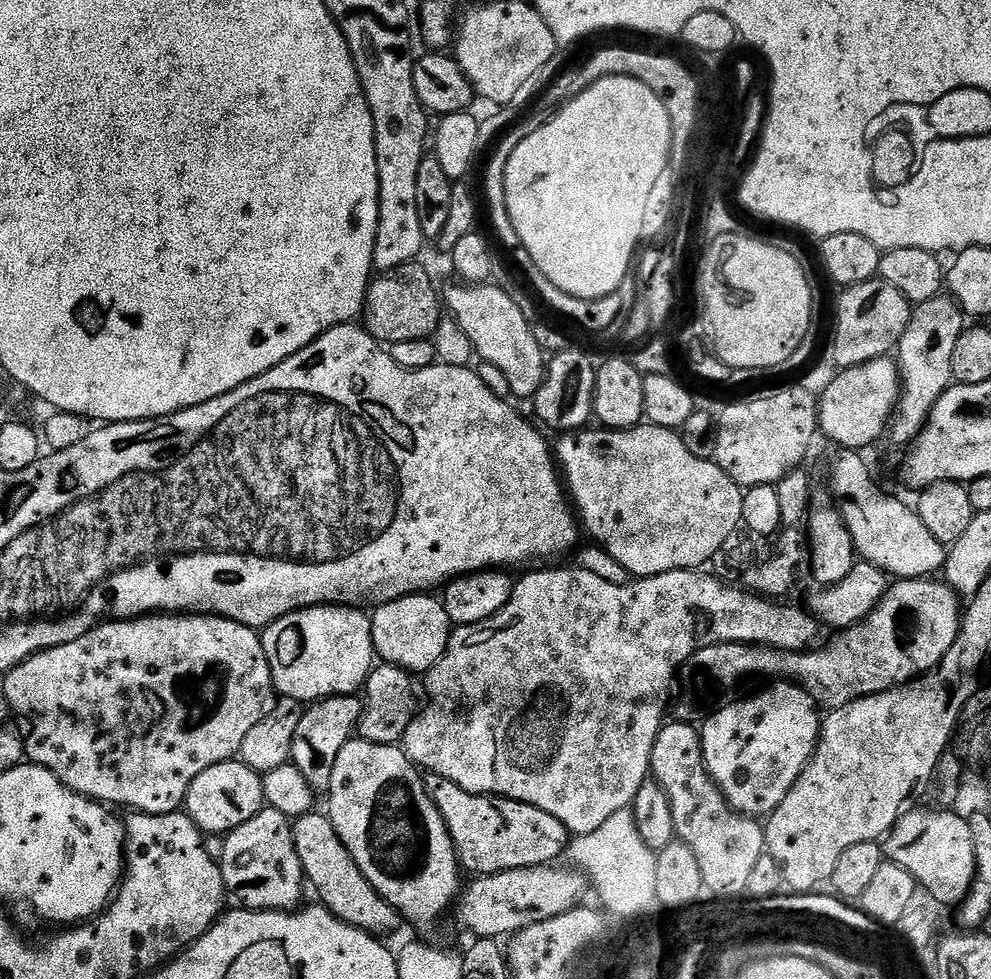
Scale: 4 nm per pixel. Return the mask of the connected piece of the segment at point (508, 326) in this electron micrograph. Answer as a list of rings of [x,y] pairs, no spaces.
[[[456,282],[456,285],[446,292],[446,308],[451,319],[462,326],[466,338],[470,338],[473,353],[480,360],[491,362],[506,374],[510,382],[512,396],[535,397],[542,386],[546,371],[546,353],[540,348],[532,333],[533,325],[524,317],[522,309],[516,305],[516,300],[508,292],[495,288],[495,283],[470,284]]]

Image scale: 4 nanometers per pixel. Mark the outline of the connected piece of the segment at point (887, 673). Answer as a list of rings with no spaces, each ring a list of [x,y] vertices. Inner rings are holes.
[[[936,578],[896,580],[865,620],[837,631],[834,635],[836,637],[829,644],[821,643],[809,651],[783,652],[781,648],[769,648],[766,644],[715,644],[699,648],[680,667],[678,695],[671,705],[671,715],[676,715],[673,717],[681,724],[703,721],[711,716],[718,706],[735,697],[739,693],[736,691],[747,682],[748,676],[772,676],[768,678],[794,683],[806,689],[813,702],[824,710],[841,708],[858,698],[882,694],[886,690],[897,688],[899,684],[905,684],[915,680],[917,676],[935,670],[942,658],[946,658],[946,650],[950,650],[950,646],[954,646],[958,638],[961,615],[961,597],[956,595],[956,591],[949,584]]]

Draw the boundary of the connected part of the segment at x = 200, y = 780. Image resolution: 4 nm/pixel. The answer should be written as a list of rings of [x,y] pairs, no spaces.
[[[239,758],[210,766],[210,770],[202,770],[202,774],[198,774],[194,782],[190,782],[190,790],[183,807],[187,816],[199,826],[201,832],[224,836],[242,826],[242,822],[250,822],[254,814],[258,814],[266,807],[261,773],[255,772],[249,764]]]

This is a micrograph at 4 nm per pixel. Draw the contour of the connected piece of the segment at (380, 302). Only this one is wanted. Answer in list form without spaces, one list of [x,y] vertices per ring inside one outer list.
[[[420,262],[403,264],[392,272],[377,275],[369,283],[368,294],[364,298],[362,324],[375,340],[385,346],[411,342],[414,338],[427,340],[435,337],[436,327],[440,325],[440,308],[442,312],[442,296],[436,293],[431,274]]]

